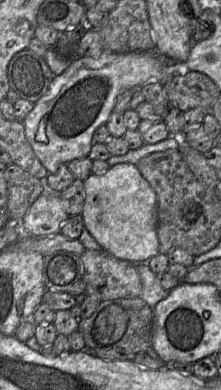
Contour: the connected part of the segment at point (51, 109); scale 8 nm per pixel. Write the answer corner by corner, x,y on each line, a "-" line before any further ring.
103,50
100,55
93,57
82,57
72,59
68,68
60,75
54,76
47,92
39,98
33,106
33,109
28,113
28,115
23,120
23,125
25,129
25,135
27,140
29,141
33,151
35,152
37,158
40,160
42,165
47,169
50,174
54,174
57,172
61,164
67,164
68,162
78,159
88,157
92,145
93,145
93,134
95,130
108,122
111,113
114,111
114,105
118,95
127,89
141,89
146,83
152,82
160,82
166,83
172,76
175,75
184,75
188,71
185,63
176,63
174,61
169,60
166,57
162,57
158,55
156,51
153,52
128,52
128,53
114,53
107,50

